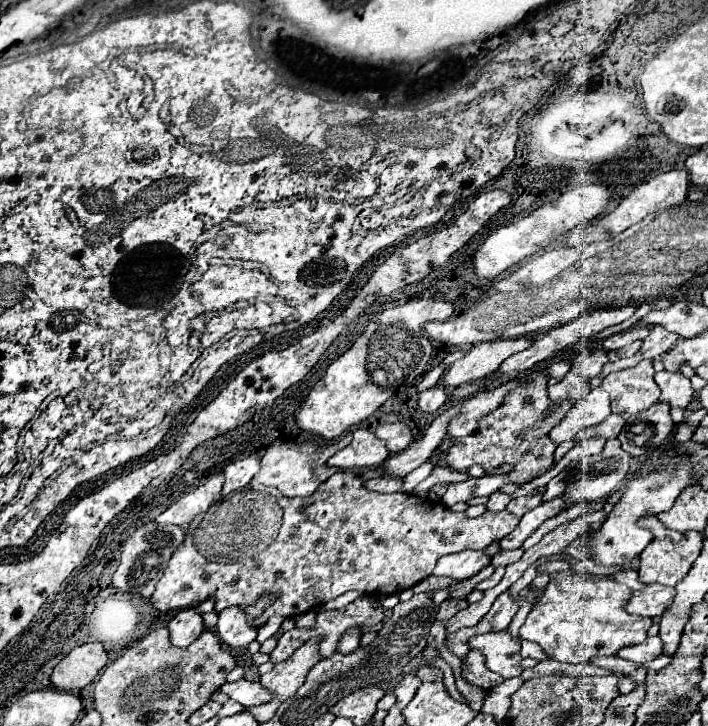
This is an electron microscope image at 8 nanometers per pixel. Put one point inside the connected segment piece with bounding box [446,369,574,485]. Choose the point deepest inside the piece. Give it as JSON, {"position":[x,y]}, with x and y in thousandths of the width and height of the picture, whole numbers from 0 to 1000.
{"position":[730,596]}

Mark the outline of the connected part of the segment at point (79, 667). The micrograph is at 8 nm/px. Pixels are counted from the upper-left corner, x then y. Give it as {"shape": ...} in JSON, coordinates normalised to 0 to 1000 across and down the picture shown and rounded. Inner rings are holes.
{"shape":[[[119,886],[102,894],[73,924],[73,944],[88,952],[107,952],[127,944],[141,921],[150,916],[153,902],[144,886]]]}

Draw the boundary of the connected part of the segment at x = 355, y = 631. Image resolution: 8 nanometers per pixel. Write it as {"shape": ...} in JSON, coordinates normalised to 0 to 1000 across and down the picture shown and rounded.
{"shape":[[[537,857],[532,861],[523,864],[520,866],[501,864],[496,868],[492,868],[482,877],[476,890],[476,897],[483,901],[500,898],[507,891],[508,879],[514,872],[524,869],[535,869],[540,864],[541,858]]]}

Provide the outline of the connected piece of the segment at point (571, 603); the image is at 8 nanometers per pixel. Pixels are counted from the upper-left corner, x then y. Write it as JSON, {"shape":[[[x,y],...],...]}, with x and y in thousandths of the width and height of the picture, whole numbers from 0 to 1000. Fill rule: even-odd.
{"shape":[[[777,773],[766,781],[760,781],[763,789],[777,789],[780,798],[766,820],[766,828],[760,833],[751,836],[751,842],[746,844],[743,858],[734,864],[734,880],[743,883],[754,883],[760,886],[768,899],[777,908],[794,910],[794,913],[831,913],[839,905],[850,905],[850,902],[870,902],[873,894],[879,894],[881,888],[895,888],[895,886],[907,886],[912,880],[912,872],[921,861],[921,853],[915,850],[895,850],[890,844],[881,842],[884,833],[884,822],[890,822],[890,811],[873,800],[833,800],[825,798],[822,792],[816,792],[802,773]]]}

